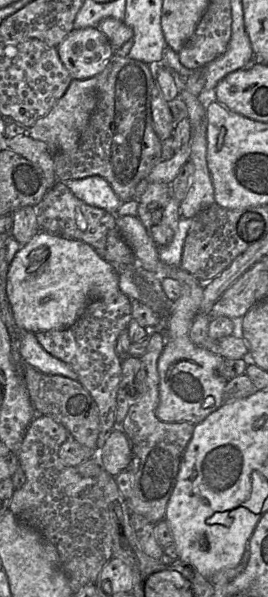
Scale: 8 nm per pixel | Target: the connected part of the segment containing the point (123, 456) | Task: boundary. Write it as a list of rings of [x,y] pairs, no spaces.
[[[120,427],[113,428],[101,447],[96,448],[97,458],[102,468],[115,477],[130,467],[132,460],[131,445]]]

